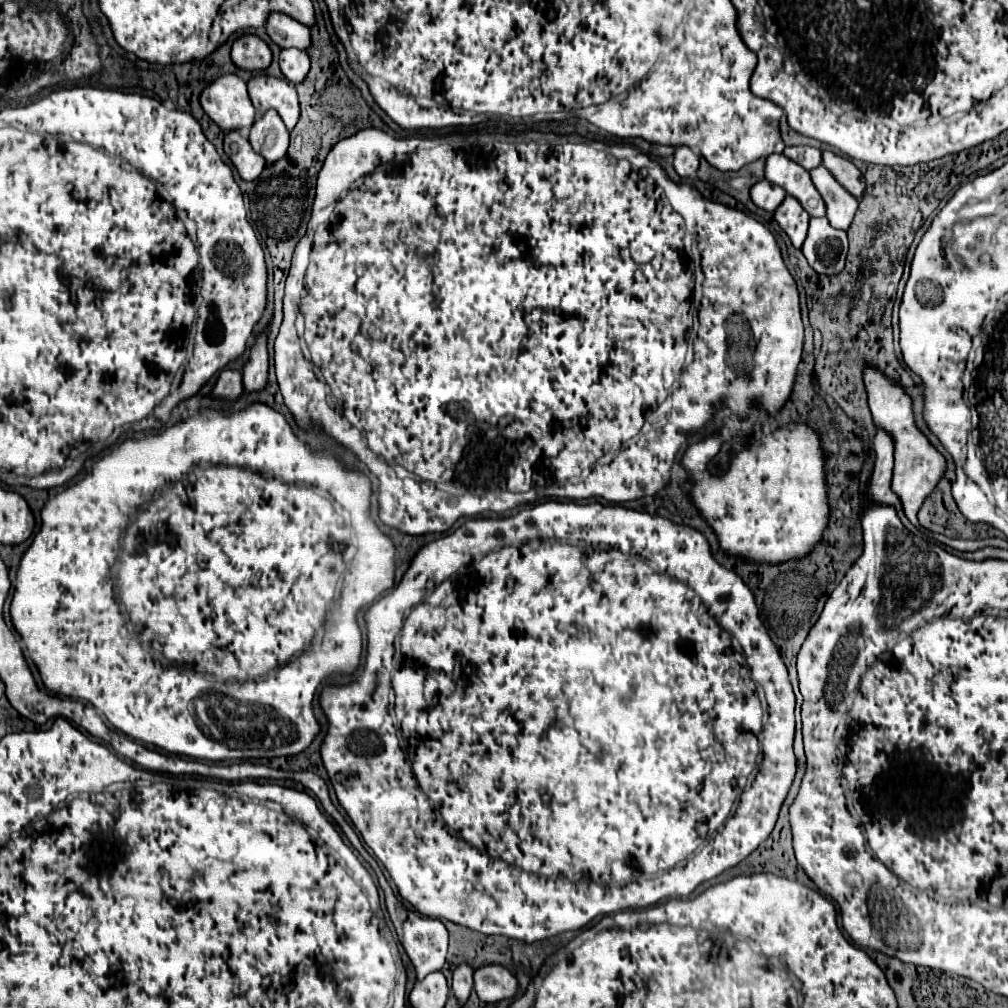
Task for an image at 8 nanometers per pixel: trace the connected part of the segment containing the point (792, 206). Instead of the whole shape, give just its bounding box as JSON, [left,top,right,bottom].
[774,195,810,249]

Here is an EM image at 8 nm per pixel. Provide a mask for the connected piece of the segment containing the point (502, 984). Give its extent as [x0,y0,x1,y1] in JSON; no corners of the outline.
[474,965,518,1003]

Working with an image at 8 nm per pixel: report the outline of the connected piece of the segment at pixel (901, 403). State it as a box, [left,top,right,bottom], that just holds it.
[864,367,946,537]

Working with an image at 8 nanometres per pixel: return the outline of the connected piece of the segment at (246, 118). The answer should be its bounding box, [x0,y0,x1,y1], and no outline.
[200,75,256,133]

